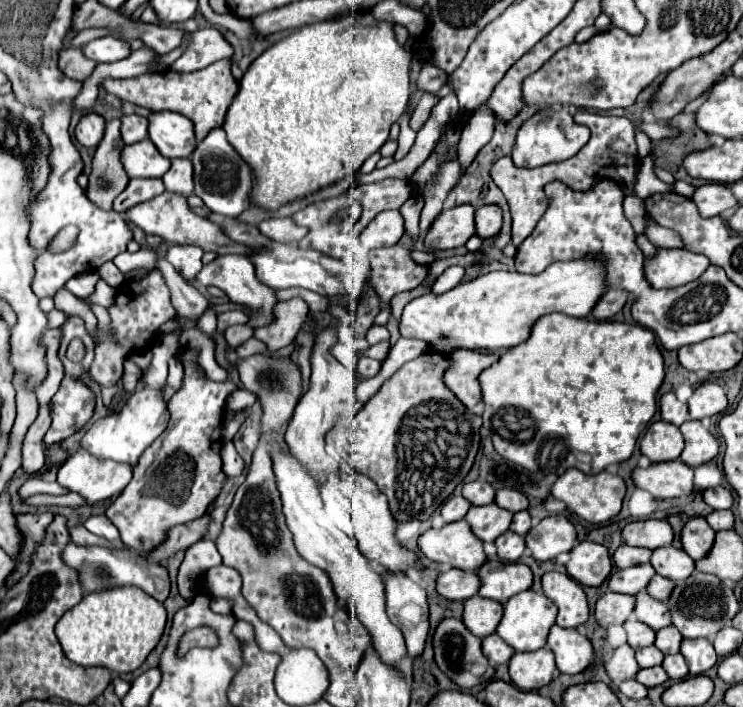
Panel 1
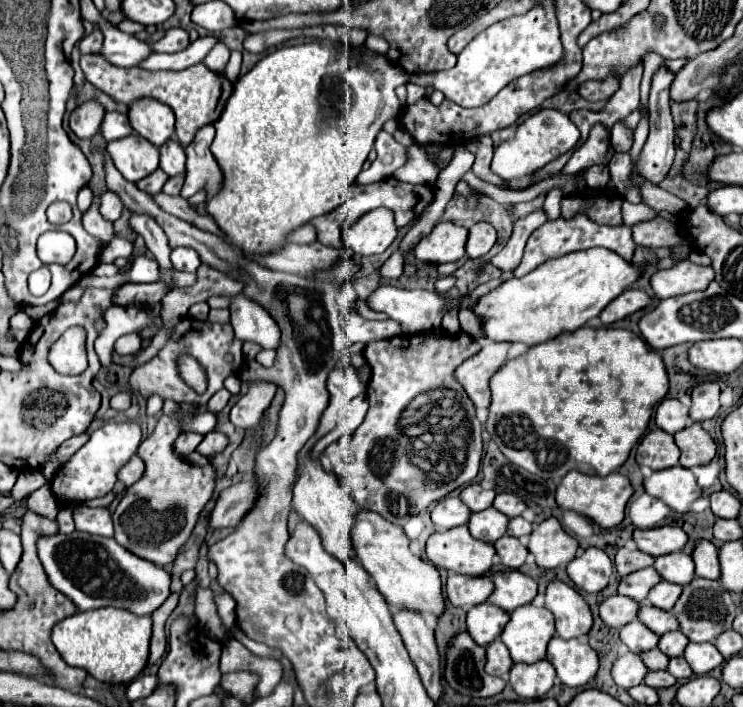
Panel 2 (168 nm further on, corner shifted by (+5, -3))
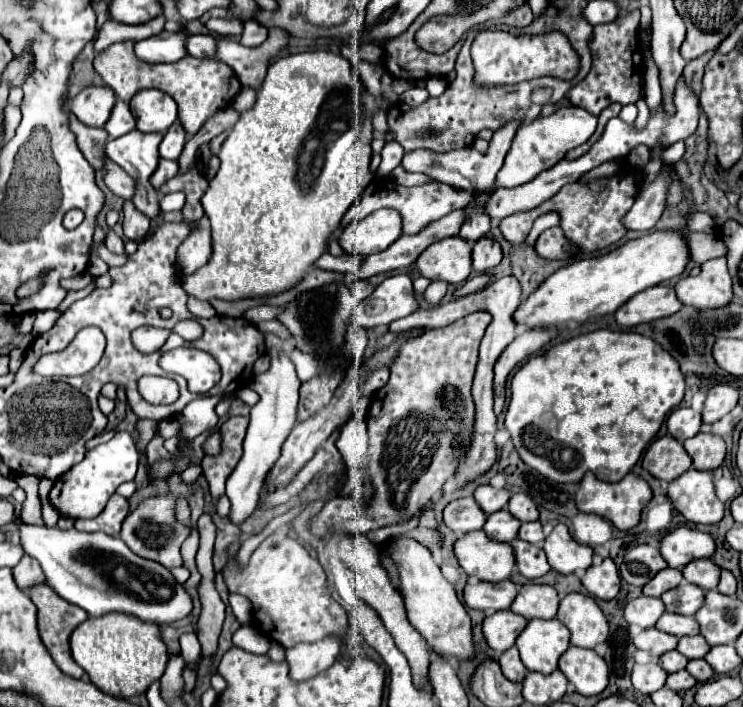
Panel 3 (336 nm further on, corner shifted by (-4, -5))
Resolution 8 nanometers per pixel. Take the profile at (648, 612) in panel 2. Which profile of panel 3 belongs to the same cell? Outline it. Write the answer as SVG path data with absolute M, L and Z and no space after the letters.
M664 612L660 616L660 620L656 622L656 628L668 634L674 634L678 638L700 632L700 626L692 616L680 616L680 614L670 614L670 612Z

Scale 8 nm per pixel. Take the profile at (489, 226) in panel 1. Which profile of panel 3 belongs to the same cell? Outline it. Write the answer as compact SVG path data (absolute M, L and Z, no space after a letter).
M482 238L474 244L474 248L472 248L472 268L478 274L490 272L494 266L498 266L500 260L502 260L502 248L500 248L498 242L494 242L490 238Z

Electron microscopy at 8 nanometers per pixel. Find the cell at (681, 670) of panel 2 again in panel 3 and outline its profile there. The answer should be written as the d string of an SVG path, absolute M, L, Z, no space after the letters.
M690 660L686 670L702 684L702 682L708 682L710 678L714 678L714 672L712 672L712 666L704 660Z

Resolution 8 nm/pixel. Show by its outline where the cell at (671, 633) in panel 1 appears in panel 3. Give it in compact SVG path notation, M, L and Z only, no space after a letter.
M698 634L698 636L682 636L676 650L684 654L688 660L694 660L694 658L704 658L704 654L708 654L710 648L712 646Z

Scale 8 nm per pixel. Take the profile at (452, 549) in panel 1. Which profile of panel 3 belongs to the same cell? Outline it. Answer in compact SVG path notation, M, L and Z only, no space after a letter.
M484 530L464 534L456 540L454 552L464 572L484 582L508 580L516 564L514 548L506 542L490 540Z

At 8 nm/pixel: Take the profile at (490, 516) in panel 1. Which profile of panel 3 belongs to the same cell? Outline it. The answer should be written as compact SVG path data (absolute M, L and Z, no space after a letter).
M500 510L488 516L486 524L484 524L484 532L498 542L510 542L512 538L518 536L520 530L520 520L514 518L508 510Z

